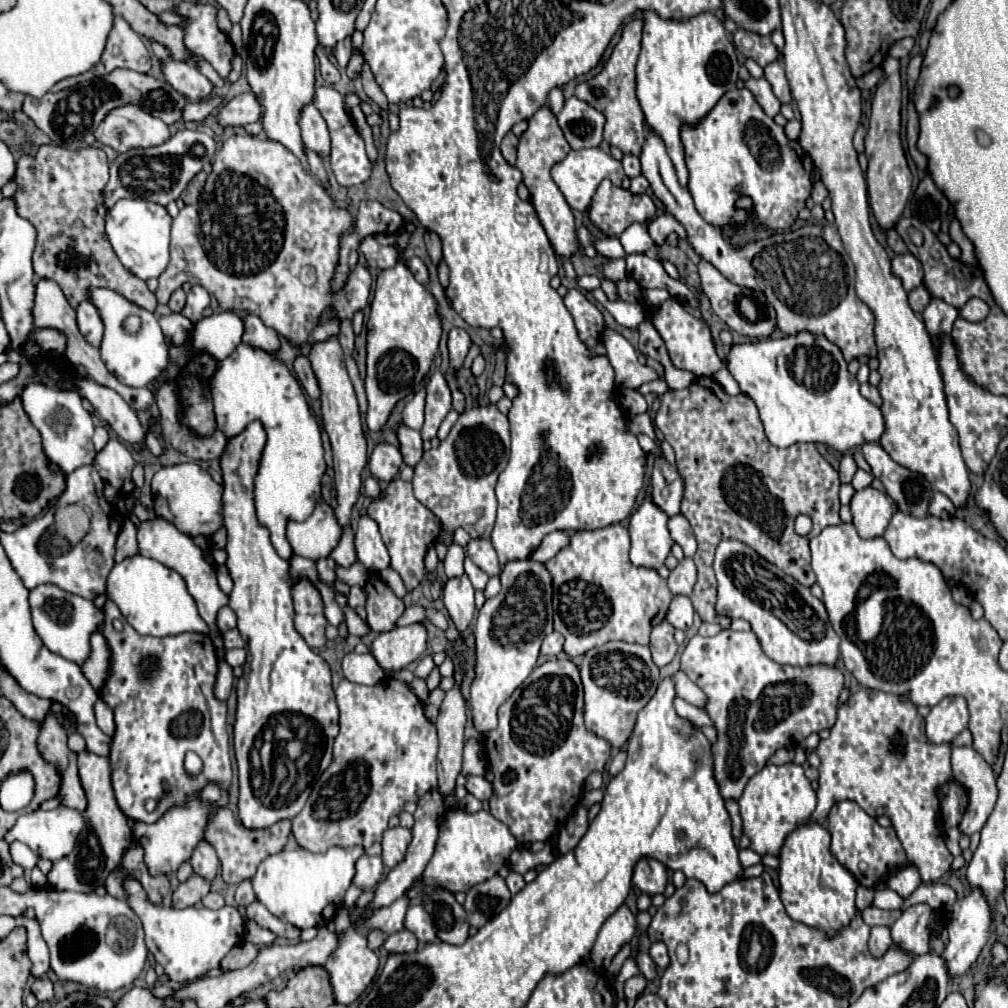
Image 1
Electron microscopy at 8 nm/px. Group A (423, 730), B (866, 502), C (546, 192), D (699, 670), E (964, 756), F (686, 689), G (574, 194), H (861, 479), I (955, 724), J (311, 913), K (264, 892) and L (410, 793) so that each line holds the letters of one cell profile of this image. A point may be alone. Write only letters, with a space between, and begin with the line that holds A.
A L
B
C
D
E
F
G
H
I
J K

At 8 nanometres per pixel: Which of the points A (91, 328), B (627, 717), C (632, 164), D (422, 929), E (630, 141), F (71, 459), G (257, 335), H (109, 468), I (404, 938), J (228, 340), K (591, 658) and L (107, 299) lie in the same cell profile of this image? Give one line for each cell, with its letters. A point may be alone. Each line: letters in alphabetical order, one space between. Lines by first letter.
A
B K
C
D
E
F
G
H
I
J
L

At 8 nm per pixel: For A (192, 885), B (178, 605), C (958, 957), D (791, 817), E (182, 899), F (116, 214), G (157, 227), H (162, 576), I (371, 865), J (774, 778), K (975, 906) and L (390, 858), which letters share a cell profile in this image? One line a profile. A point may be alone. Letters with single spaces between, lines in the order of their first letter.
A E
B H
C K
D J
F G
I
L

